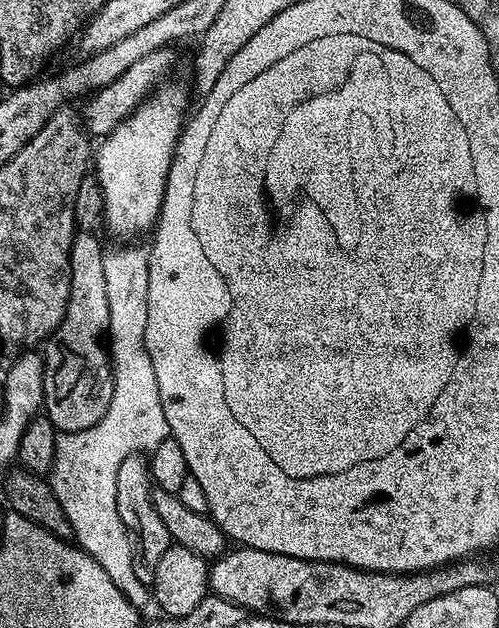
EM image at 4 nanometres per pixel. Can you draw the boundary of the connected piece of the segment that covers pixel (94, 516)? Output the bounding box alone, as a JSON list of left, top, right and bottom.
[51,243,170,611]

